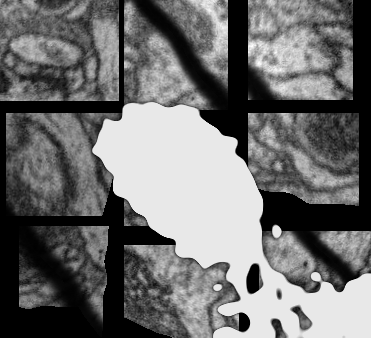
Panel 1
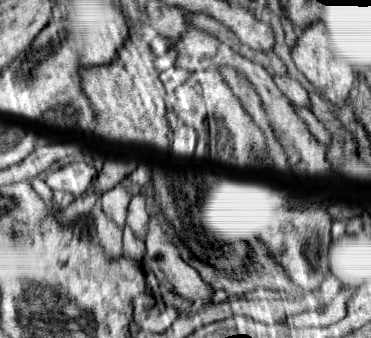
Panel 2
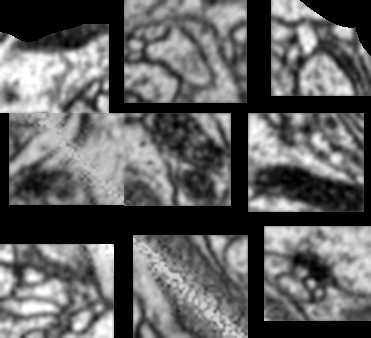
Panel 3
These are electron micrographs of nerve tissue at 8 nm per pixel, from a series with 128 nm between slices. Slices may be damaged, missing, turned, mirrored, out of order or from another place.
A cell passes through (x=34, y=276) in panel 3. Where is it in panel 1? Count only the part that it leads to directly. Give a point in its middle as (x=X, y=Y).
(x=73, y=78)

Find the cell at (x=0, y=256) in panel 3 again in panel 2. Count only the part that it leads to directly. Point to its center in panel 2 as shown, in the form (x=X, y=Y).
(x=77, y=178)

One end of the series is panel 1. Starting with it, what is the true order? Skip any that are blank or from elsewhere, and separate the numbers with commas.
1, 2, 3

